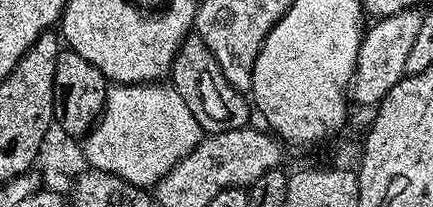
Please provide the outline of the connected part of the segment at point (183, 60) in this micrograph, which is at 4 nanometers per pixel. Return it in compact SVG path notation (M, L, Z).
M194 31L188 33L181 43L171 64L169 81L179 92L181 99L185 99L185 107L193 111L193 119L197 119L204 134L241 129L250 122L247 120L250 119L251 113L253 114L252 102L244 94L238 93L229 83L229 79L225 79L221 71L221 63L213 59L213 51L205 47L198 33Z

